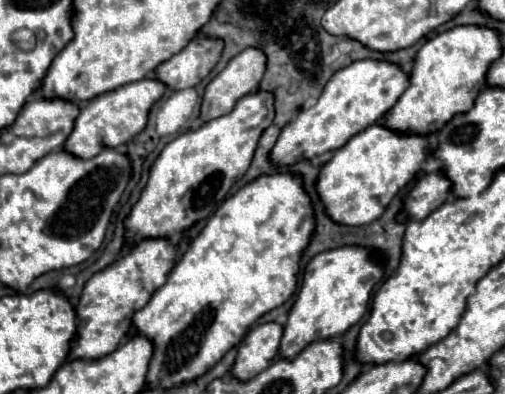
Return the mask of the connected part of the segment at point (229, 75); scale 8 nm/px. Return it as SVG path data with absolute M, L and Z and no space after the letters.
M248 47L242 53L238 53L226 65L226 69L222 69L208 83L204 99L202 99L202 113L200 113L202 121L210 121L210 119L216 119L216 117L222 117L222 115L230 113L240 97L244 97L246 93L252 93L252 91L258 89L258 85L260 85L260 81L264 77L264 71L266 71L266 53L260 47Z

